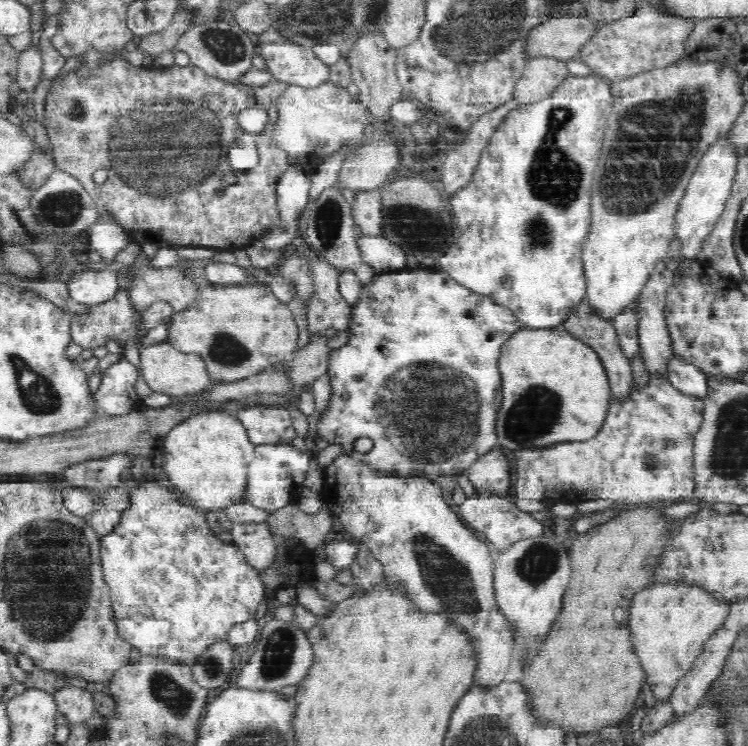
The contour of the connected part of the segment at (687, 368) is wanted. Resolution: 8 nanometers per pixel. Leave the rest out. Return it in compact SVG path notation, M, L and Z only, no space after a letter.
M671 360L669 384L677 388L682 394L695 397L700 401L708 396L710 378L706 377L696 367L682 363L682 360Z

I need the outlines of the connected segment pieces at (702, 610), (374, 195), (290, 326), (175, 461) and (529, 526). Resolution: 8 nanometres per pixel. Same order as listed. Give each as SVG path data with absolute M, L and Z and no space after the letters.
M650 584L644 590L638 590L630 598L630 614L626 628L630 626L630 642L632 650L640 660L640 668L644 670L644 680L656 700L666 700L675 689L676 683L690 670L696 657L703 651L703 644L714 634L717 628L730 617L730 605L718 602L698 588L690 588L684 584Z
M366 191L356 193L353 203L352 216L360 225L364 236L370 238L384 238L384 209L382 199L377 192Z
M201 283L200 298L182 314L174 313L174 326L168 341L181 352L202 354L214 381L234 383L276 366L298 347L300 330L288 307L268 284L240 285Z
M222 413L195 415L174 427L161 447L162 470L174 491L180 492L190 506L202 506L200 509L208 511L246 501L248 463L254 458L255 445L249 441L246 428L237 418Z
M475 494L458 505L458 510L460 510L460 516L468 524L471 524L476 531L486 535L489 543L494 544L496 551L506 548L521 538L538 536L543 532L538 519L534 519L532 515L520 510L516 504L510 503L507 497Z

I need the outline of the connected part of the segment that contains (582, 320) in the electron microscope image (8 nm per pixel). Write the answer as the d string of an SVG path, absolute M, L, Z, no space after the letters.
M584 300L574 308L570 313L570 318L562 325L563 330L567 330L575 338L587 342L587 344L601 357L602 363L605 365L610 386L612 389L613 402L616 404L628 403L633 396L633 378L631 362L626 360L620 345L618 345L618 338L613 327L613 323L608 323L606 320L599 319L589 307L587 300Z

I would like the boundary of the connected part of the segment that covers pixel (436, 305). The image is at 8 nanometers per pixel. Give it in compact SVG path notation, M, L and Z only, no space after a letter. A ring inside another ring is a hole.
M423 264L411 269L404 267L376 272L368 284L361 285L358 296L349 308L348 318L345 326L348 331L346 344L342 344L340 348L332 349L330 356L328 356L326 374L330 377L330 398L328 398L328 406L316 422L316 432L319 438L326 440L329 444L334 444L334 446L340 446L343 456L360 460L367 467L384 476L400 479L416 478L440 484L446 477L458 477L466 474L467 468L475 460L498 445L497 422L504 401L502 376L499 368L501 349L515 332L524 328L524 325L517 320L509 308L496 303L495 299L474 292L455 281L448 271ZM364 436L375 442L375 446L366 453L356 451L353 447L354 442Z

